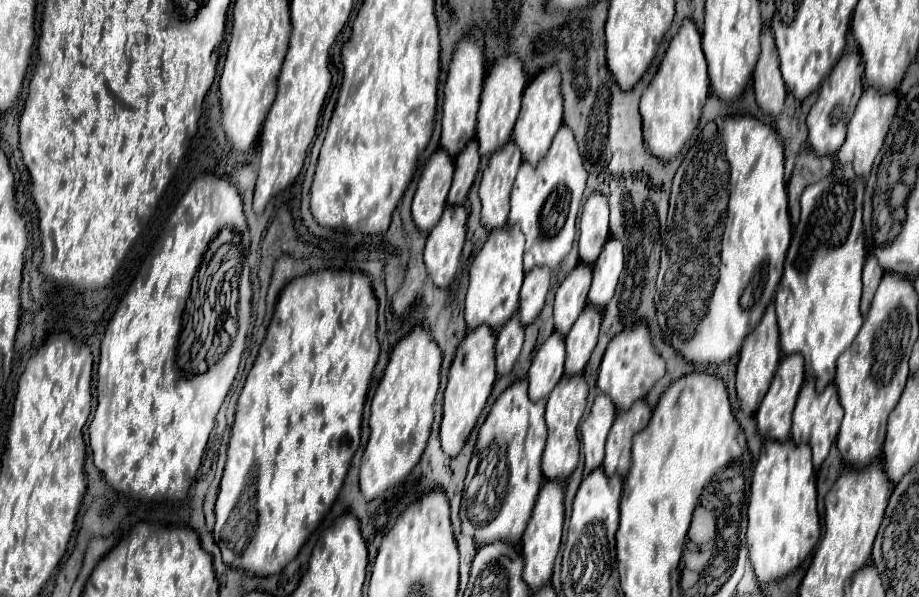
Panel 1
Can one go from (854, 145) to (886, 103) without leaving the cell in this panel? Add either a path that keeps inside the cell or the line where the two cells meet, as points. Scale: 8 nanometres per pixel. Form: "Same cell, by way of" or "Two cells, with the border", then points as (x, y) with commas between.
Same cell, by way of (881, 121)

